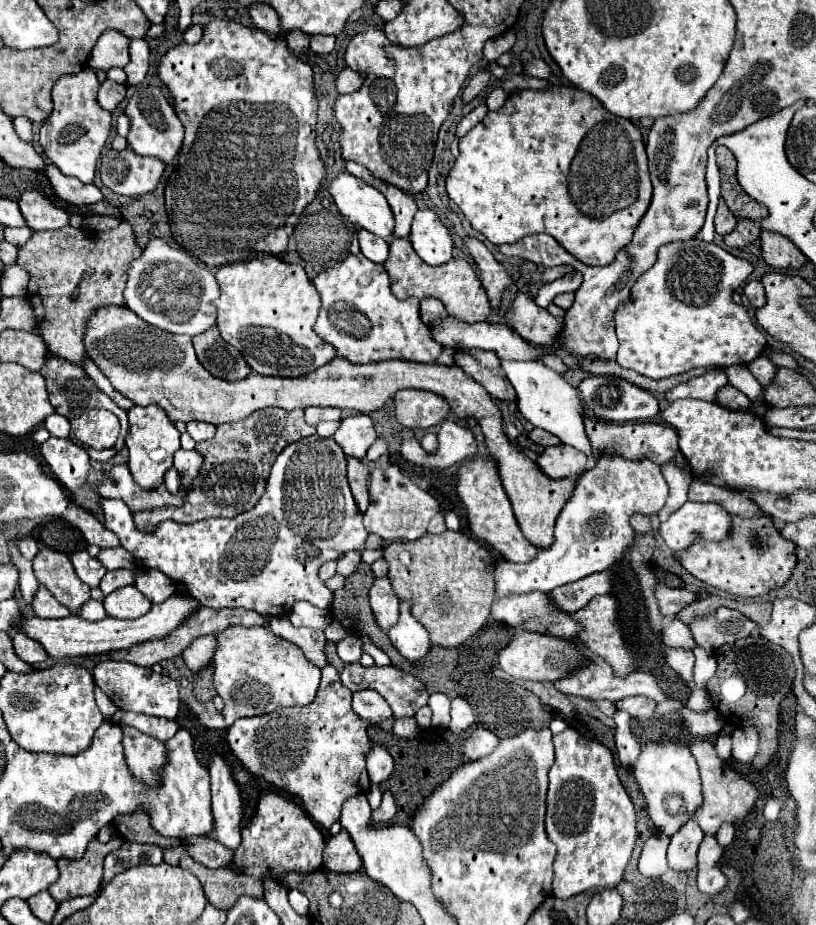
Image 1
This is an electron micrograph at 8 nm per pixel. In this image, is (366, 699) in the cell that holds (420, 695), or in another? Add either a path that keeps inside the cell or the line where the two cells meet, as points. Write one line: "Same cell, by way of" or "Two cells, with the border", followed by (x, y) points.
Two cells, with the border (352, 693), (362, 689), (376, 690), (389, 703), (389, 706), (392, 710), (392, 717)

